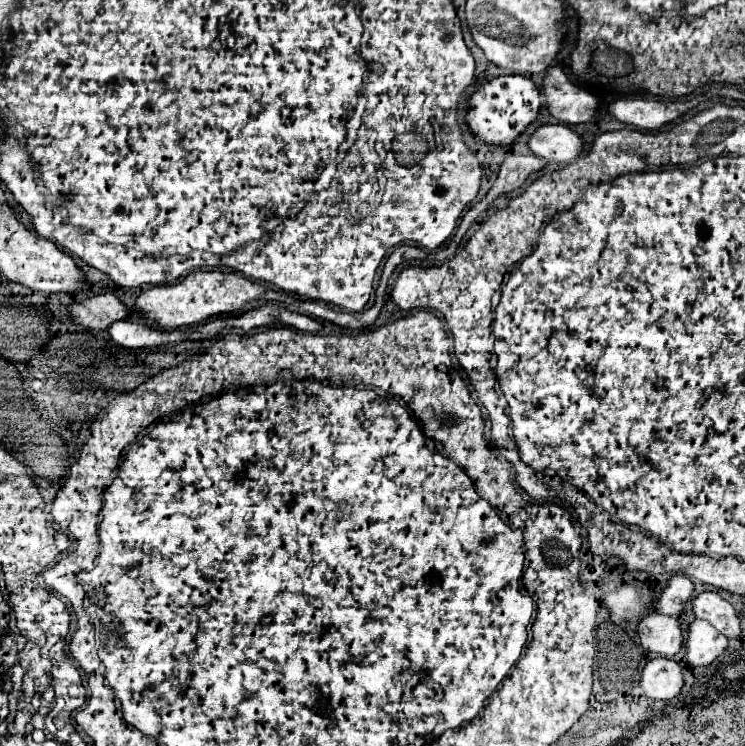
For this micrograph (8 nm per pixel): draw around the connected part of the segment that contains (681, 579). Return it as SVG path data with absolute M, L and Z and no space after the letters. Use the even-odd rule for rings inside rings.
M674 575L668 581L666 589L662 591L662 597L658 597L654 611L678 617L684 611L686 601L690 601L692 593L694 593L694 583L684 575Z

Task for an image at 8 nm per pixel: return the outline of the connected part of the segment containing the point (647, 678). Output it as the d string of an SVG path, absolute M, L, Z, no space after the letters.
M658 657L646 663L640 679L642 691L650 699L660 699L660 701L670 701L680 695L684 687L684 677L682 669L674 659Z

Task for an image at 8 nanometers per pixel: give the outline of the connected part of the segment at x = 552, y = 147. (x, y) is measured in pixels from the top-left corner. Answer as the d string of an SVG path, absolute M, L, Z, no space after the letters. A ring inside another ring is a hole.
M548 123L536 129L528 145L536 157L558 163L572 163L584 149L582 139L562 123Z

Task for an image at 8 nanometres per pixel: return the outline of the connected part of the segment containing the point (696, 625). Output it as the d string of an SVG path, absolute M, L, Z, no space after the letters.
M696 619L690 625L690 635L686 641L686 661L690 667L710 665L728 649L728 639L716 631L708 621Z

